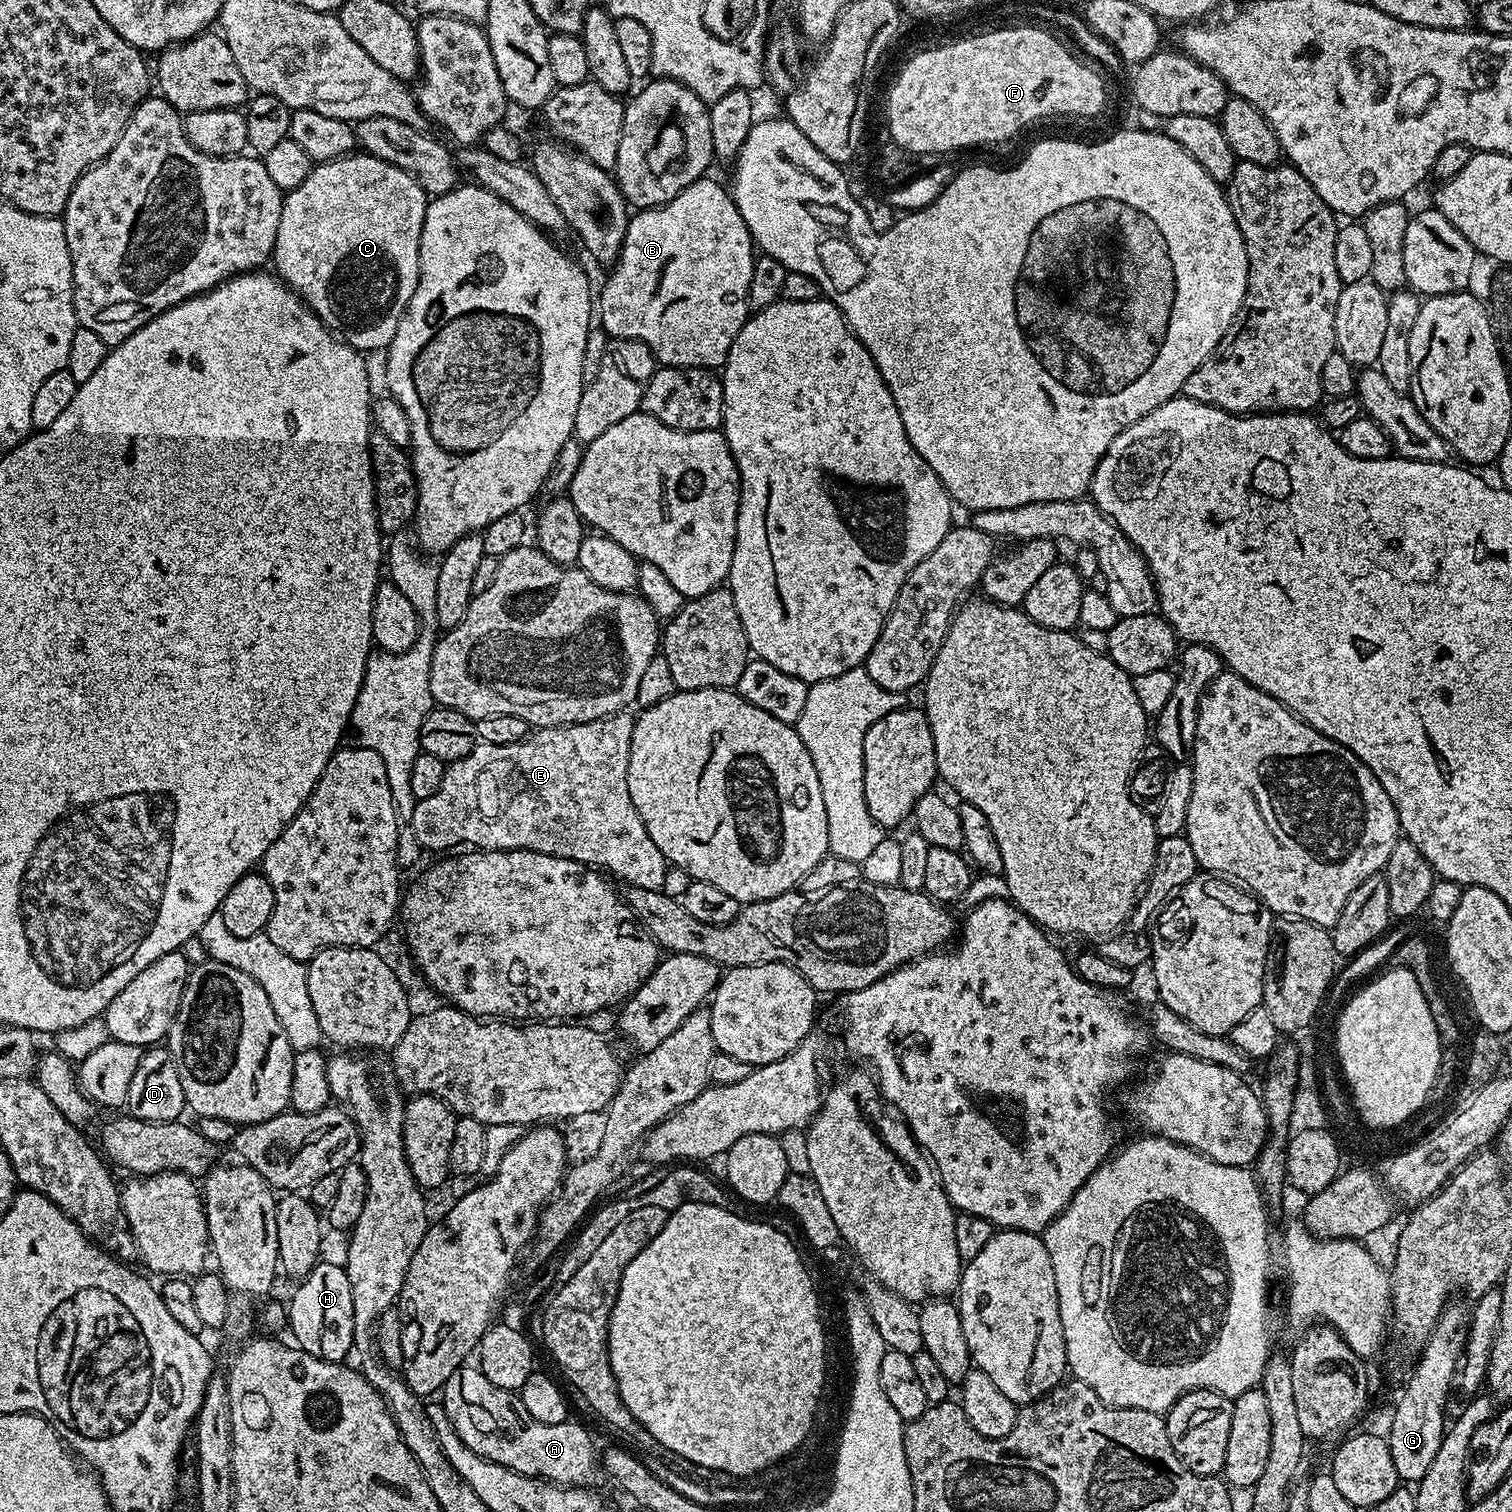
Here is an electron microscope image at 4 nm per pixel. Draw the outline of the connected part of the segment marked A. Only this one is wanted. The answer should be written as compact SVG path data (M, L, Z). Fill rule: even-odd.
M462 1366L454 1374L450 1374L450 1378L444 1384L442 1389L442 1403L446 1414L450 1418L450 1422L454 1426L454 1430L458 1434L458 1438L462 1443L464 1443L467 1448L474 1450L474 1454L478 1454L483 1458L483 1460L493 1460L496 1464L501 1464L506 1466L510 1470L514 1470L518 1474L523 1476L535 1476L539 1479L549 1481L553 1484L558 1484L561 1486L584 1486L589 1482L587 1480L592 1480L596 1476L596 1468L598 1472L598 1448L592 1445L592 1440L588 1437L588 1432L580 1424L572 1424L573 1422L565 1422L562 1424L547 1424L546 1422L538 1422L538 1418L530 1418L530 1410L526 1410L526 1406L522 1406L519 1395L516 1392L511 1392L506 1390L502 1386L494 1386L494 1382L490 1382L490 1378L486 1378L486 1374L480 1372L479 1367L472 1366Z

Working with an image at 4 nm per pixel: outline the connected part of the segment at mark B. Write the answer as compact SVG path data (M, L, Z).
M701 178L694 181L694 183L682 189L672 201L668 201L664 205L658 205L656 208L637 211L629 219L620 256L611 265L610 271L612 273L609 274L604 289L598 292L599 327L603 328L609 337L618 340L641 340L651 350L657 361L669 368L723 369L726 358L730 354L730 346L734 346L734 338L738 338L738 330L742 330L742 326L748 321L750 315L748 291L750 290L750 278L754 261L752 235L738 210L738 206L732 201L731 191L725 185L723 188L718 181L708 179Z

